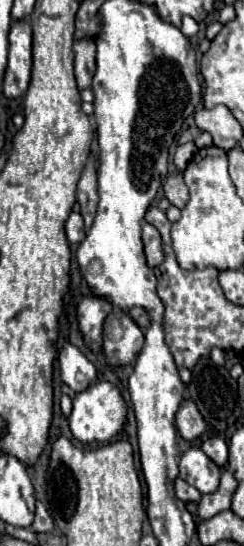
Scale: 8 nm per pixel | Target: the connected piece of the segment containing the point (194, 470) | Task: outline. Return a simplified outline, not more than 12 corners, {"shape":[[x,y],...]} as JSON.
{"shape":[[199,447],[179,461],[179,477],[201,493],[219,487],[221,469]]}

